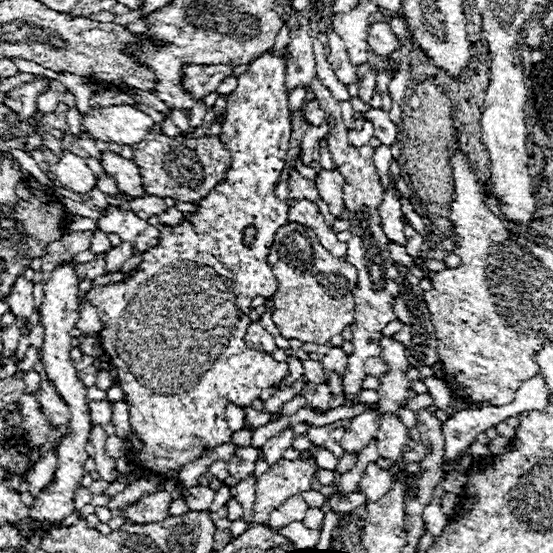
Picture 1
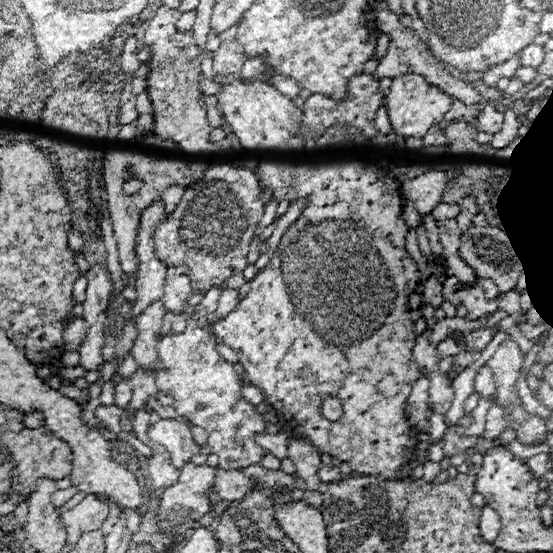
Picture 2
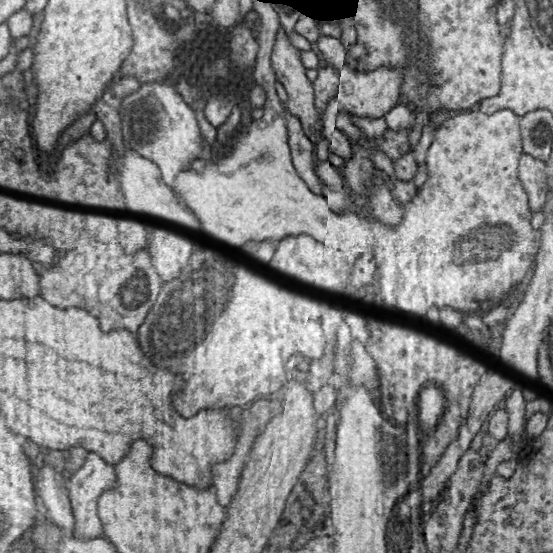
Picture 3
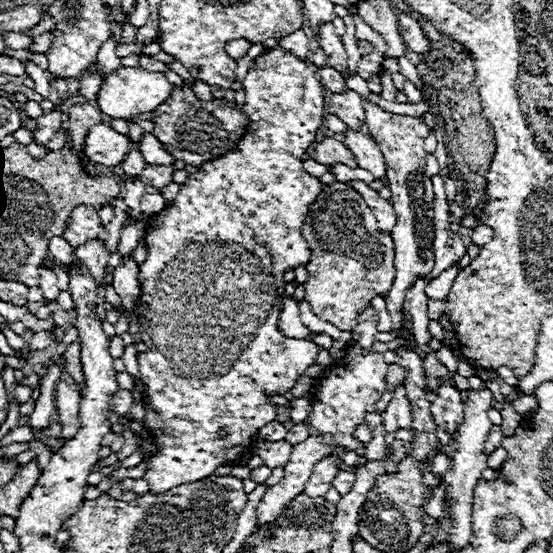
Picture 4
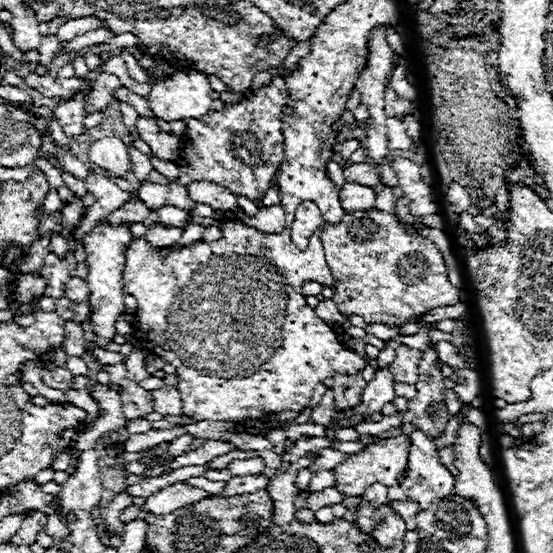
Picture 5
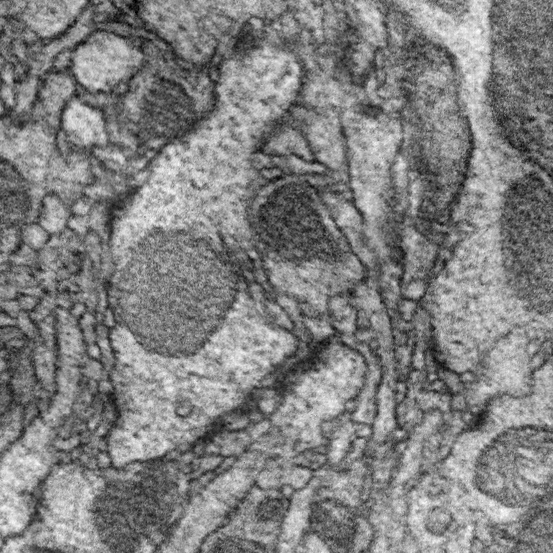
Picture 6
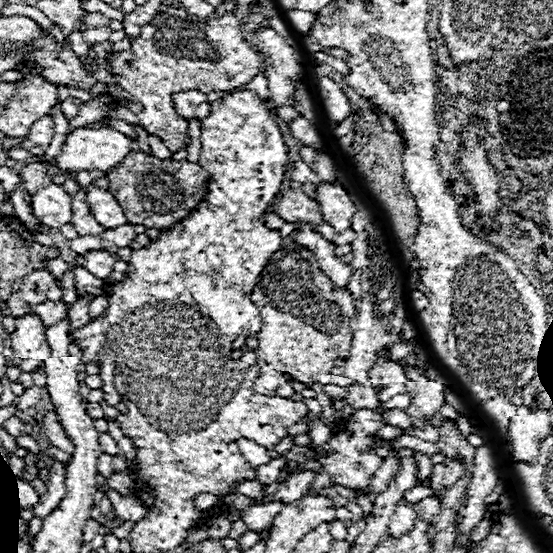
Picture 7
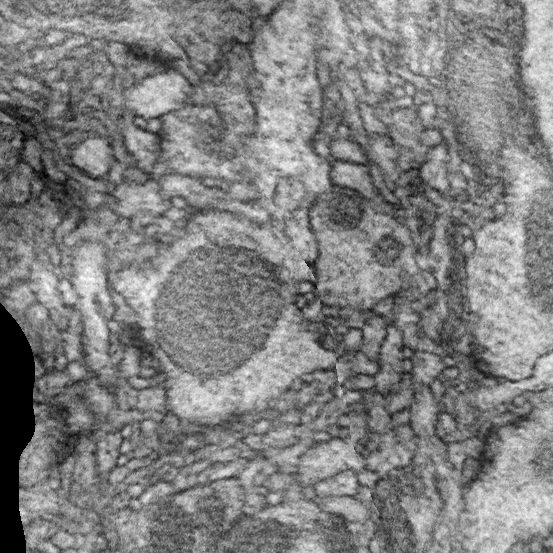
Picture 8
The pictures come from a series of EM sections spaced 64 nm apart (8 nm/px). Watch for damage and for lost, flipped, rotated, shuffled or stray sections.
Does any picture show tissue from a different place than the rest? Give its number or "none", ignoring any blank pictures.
3

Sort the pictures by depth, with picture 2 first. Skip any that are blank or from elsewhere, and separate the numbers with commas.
2, 6, 4, 7, 1, 8, 5

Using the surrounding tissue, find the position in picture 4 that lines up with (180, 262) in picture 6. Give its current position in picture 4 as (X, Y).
(219, 279)

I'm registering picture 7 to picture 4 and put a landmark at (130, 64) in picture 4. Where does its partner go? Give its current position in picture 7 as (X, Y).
(82, 120)

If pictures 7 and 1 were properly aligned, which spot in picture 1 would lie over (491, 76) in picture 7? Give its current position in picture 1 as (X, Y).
(525, 40)

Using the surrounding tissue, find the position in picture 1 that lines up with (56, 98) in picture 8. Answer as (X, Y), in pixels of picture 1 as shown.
(21, 118)

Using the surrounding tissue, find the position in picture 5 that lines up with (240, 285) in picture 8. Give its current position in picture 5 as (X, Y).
(255, 290)

